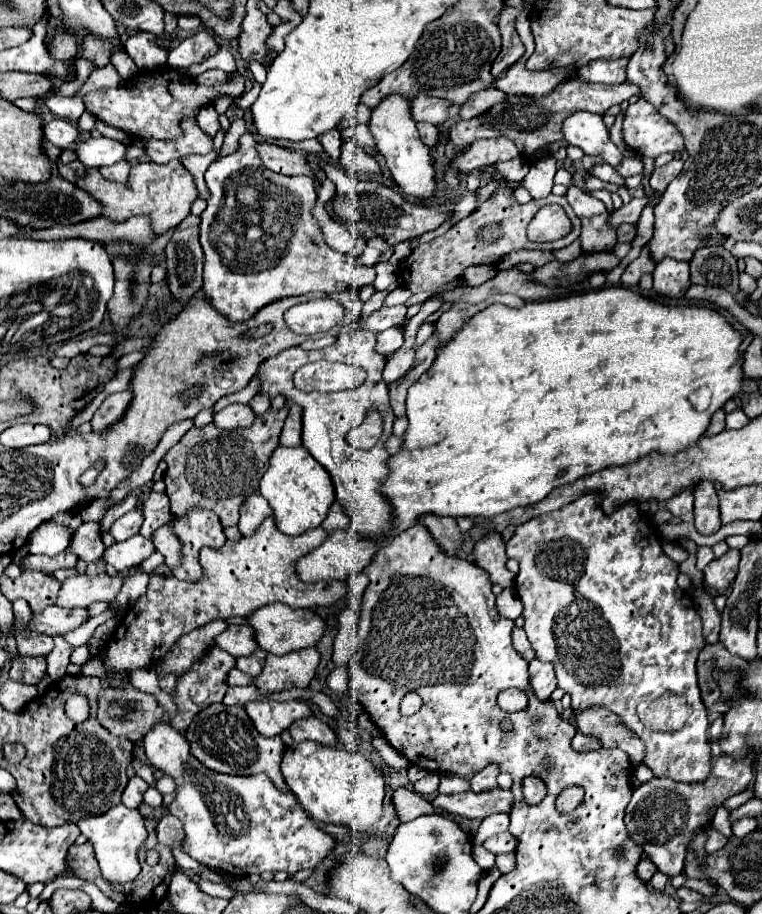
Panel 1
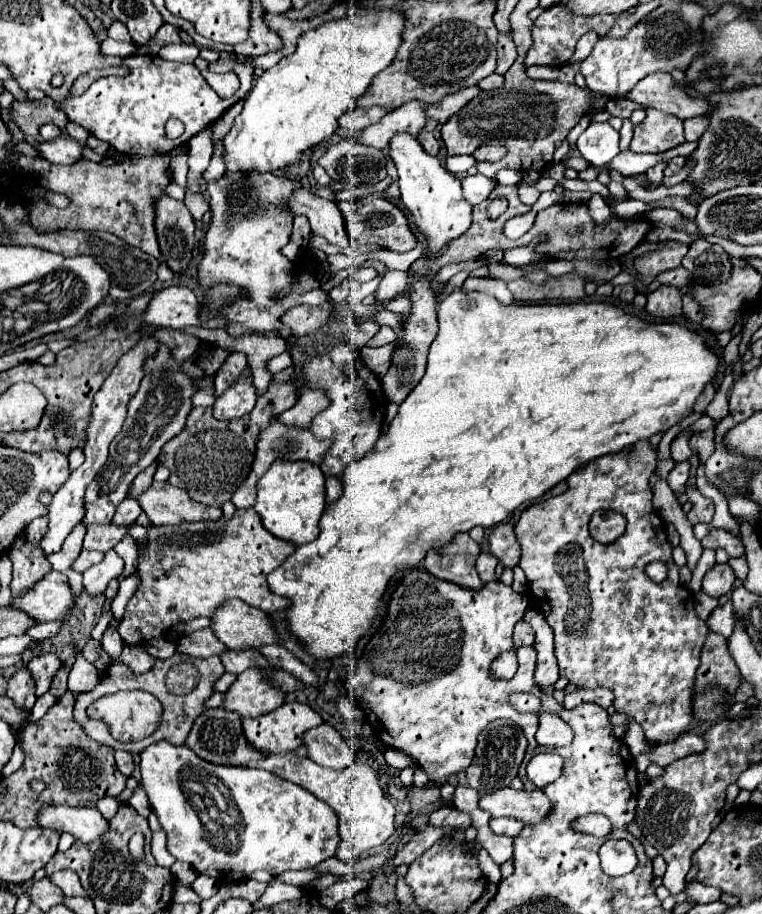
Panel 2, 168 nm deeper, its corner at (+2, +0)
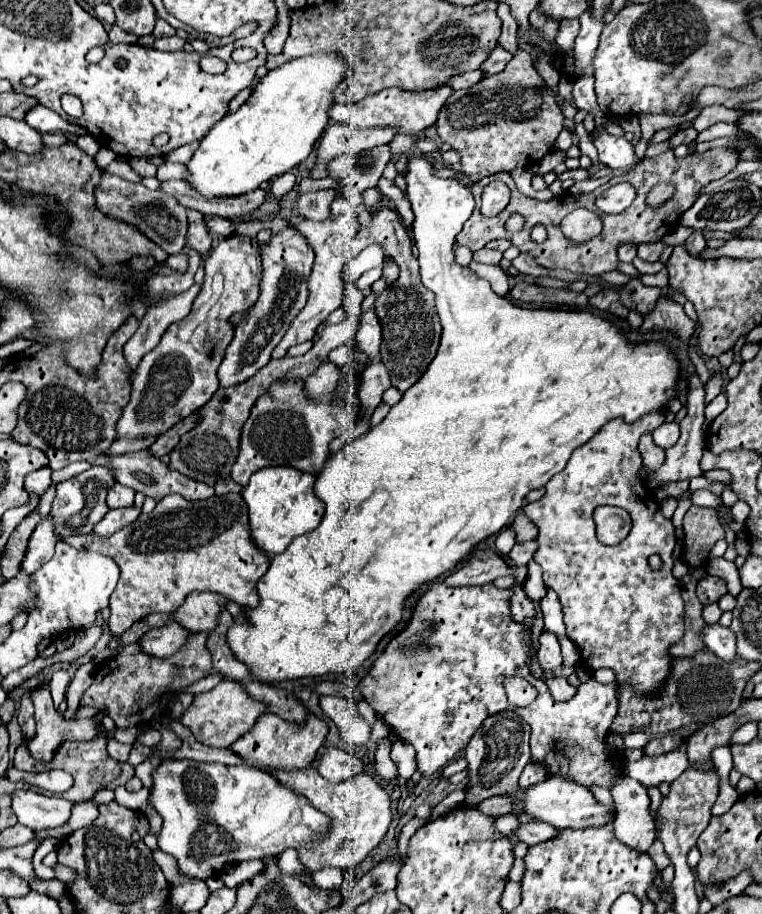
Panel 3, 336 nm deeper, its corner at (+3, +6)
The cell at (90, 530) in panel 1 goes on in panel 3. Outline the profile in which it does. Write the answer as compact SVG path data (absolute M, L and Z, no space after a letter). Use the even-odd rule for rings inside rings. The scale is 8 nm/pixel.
M130 505L130 507L124 507L124 509L110 509L110 511L104 515L104 519L94 527L94 531L96 531L100 537L108 537L108 535L116 533L118 529L130 525L130 523L138 517L140 511L142 511L142 509L138 509L136 505Z

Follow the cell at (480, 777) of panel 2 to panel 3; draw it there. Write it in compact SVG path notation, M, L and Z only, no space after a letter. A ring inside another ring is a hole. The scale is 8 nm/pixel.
M500 711L498 715L488 717L480 729L472 735L470 743L464 749L464 757L468 759L470 783L466 787L466 803L478 805L484 799L494 795L510 795L518 791L518 779L530 761L530 725L520 717L514 717L512 711Z

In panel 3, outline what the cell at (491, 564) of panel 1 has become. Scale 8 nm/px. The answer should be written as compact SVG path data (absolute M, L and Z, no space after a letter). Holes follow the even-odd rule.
M518 513L516 515L512 527L516 531L516 541L530 541L530 539L536 539L538 537L536 525L524 513Z

